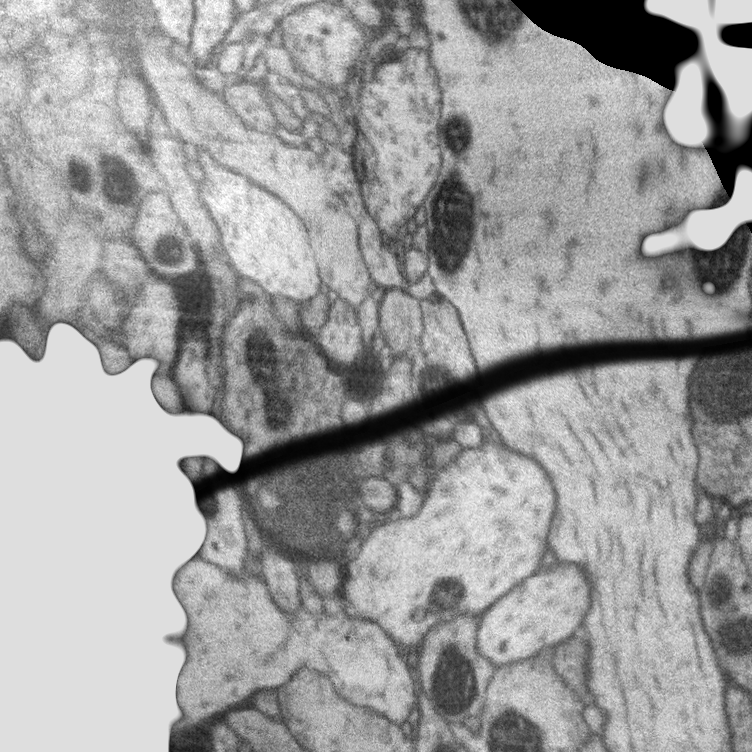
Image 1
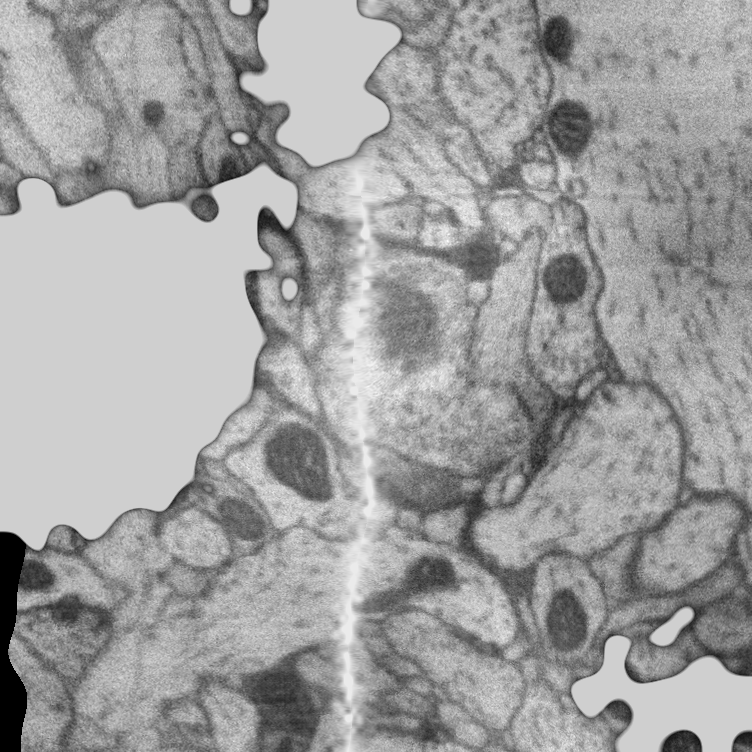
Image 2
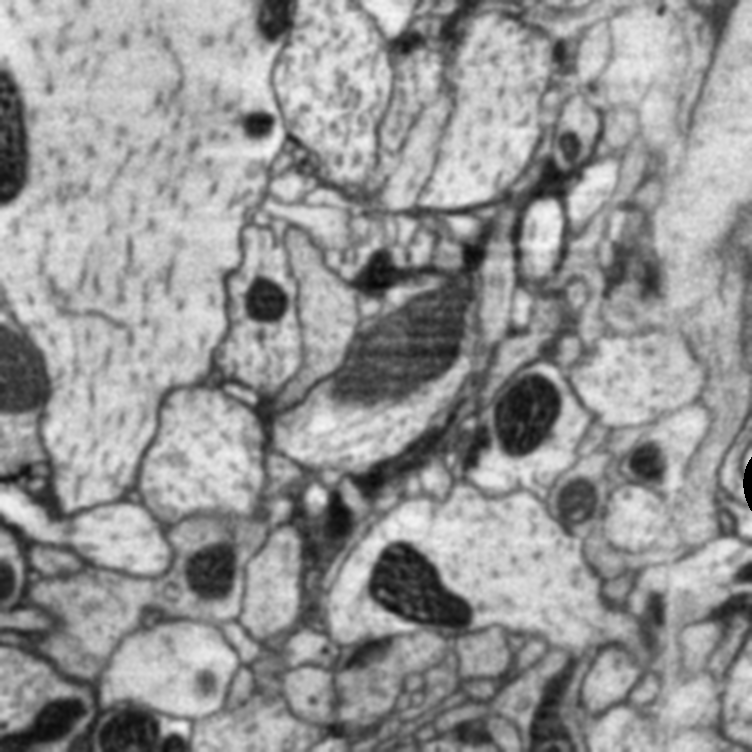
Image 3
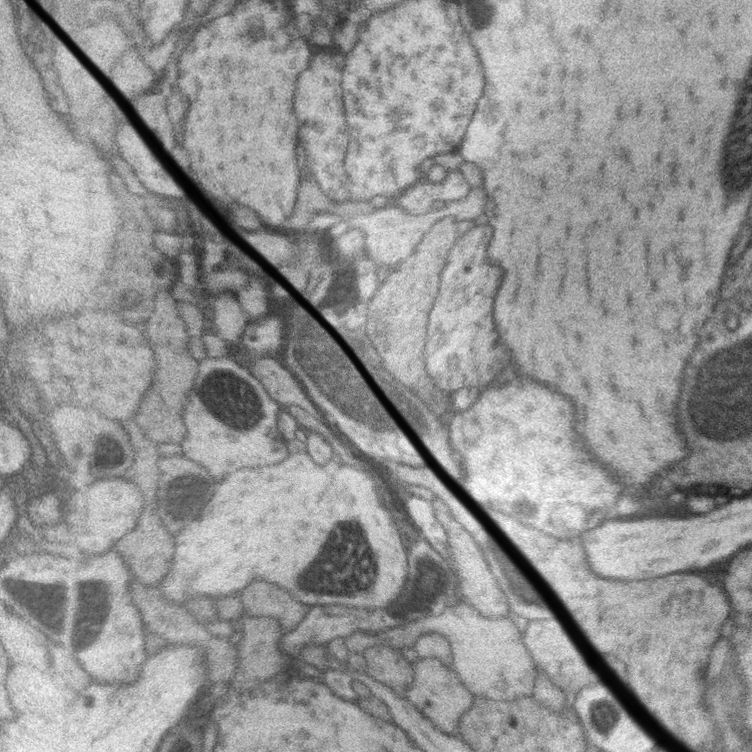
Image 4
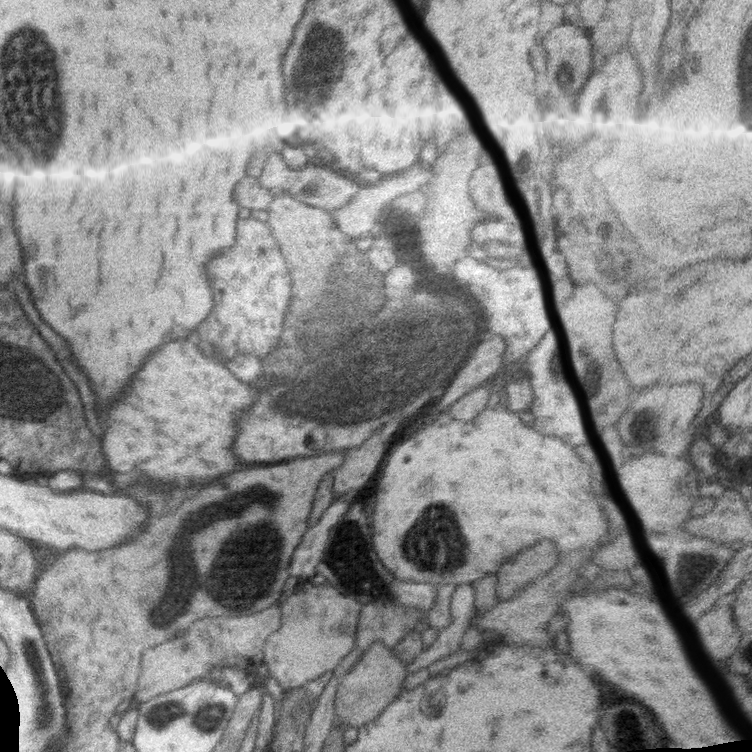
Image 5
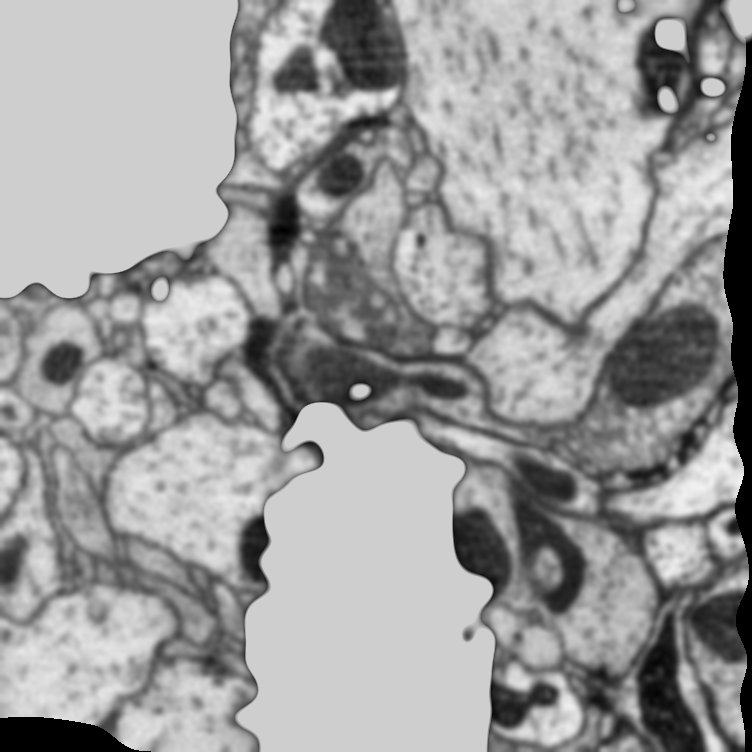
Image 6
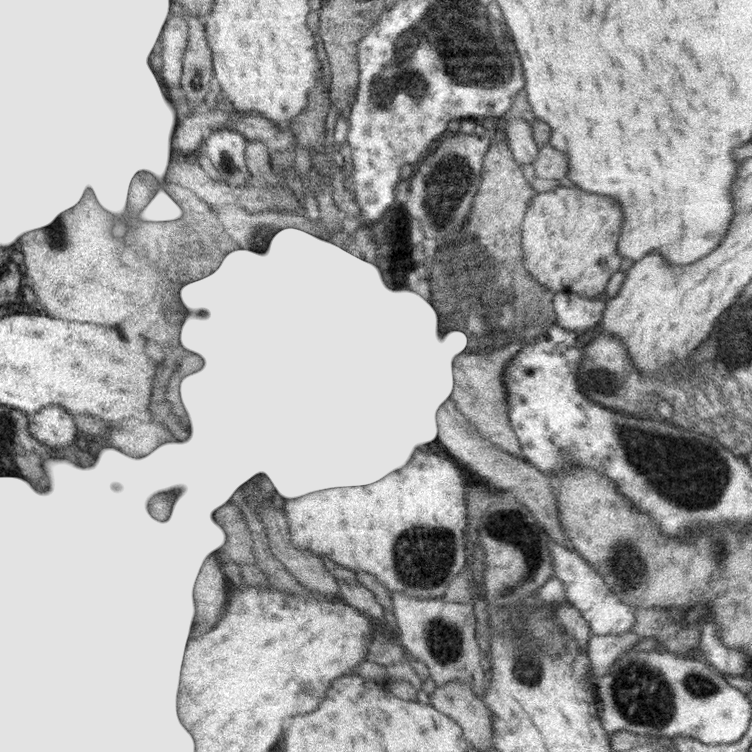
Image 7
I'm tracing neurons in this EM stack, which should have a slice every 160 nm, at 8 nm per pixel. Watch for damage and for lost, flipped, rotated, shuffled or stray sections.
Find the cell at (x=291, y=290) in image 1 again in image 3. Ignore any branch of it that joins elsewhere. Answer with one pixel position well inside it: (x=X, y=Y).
(x=497, y=69)

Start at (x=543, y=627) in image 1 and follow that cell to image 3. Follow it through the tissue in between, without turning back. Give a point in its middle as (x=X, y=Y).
(x=123, y=537)

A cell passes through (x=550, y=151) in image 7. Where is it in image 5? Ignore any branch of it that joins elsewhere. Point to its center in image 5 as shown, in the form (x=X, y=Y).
(x=247, y=195)

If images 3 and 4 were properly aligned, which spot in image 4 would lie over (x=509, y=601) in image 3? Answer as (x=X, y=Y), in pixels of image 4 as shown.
(x=251, y=572)

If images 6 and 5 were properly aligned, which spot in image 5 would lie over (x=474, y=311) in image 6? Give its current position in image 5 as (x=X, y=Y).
(x=206, y=324)

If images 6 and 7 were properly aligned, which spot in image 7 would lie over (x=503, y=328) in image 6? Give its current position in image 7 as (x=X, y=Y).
(x=620, y=299)

